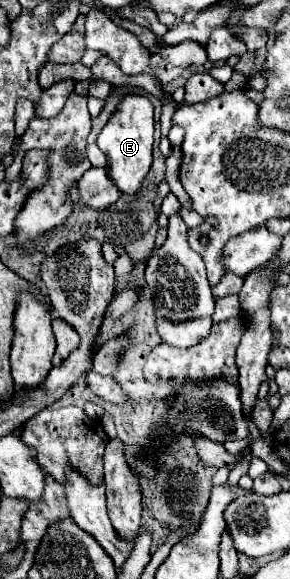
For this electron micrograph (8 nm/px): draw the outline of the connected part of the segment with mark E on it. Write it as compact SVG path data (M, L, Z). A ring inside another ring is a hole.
M128 95L120 103L118 111L110 117L96 141L108 159L108 175L120 193L134 195L140 191L144 177L152 165L152 143L154 143L154 107L142 95Z

